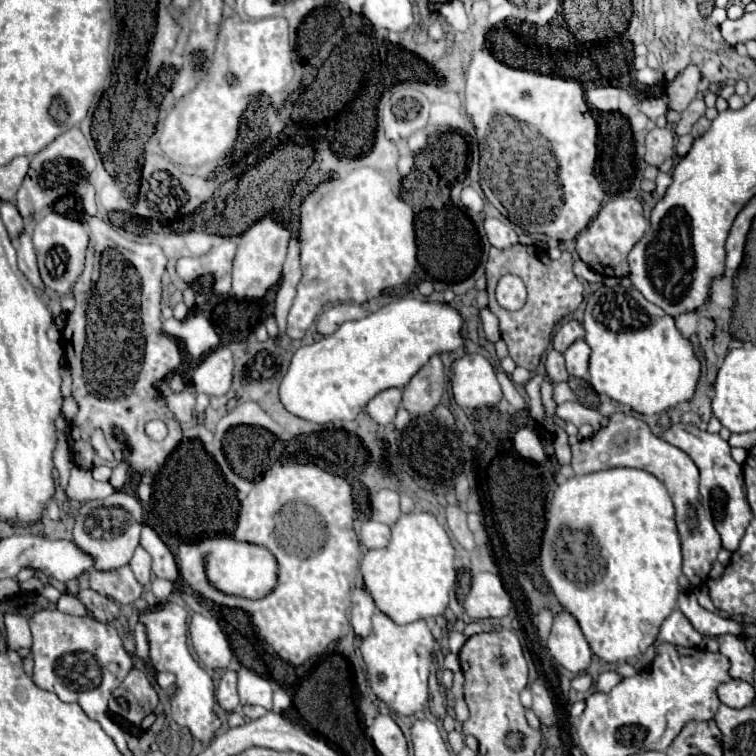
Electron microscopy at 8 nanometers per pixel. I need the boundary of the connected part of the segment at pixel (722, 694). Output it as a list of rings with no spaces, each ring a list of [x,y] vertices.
[[[729,680],[717,688],[719,700],[729,708],[745,708],[755,702],[755,690],[749,682]]]

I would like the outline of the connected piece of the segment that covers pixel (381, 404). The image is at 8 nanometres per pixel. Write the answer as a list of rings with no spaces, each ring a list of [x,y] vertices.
[[[387,388],[387,390],[379,392],[373,400],[369,400],[367,412],[371,414],[371,418],[375,422],[389,424],[395,418],[399,402],[401,402],[401,390],[399,388]]]

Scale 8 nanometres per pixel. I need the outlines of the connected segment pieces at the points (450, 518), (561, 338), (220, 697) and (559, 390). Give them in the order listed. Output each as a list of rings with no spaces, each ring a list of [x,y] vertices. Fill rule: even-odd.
[[[447,506],[447,524],[449,524],[449,530],[453,532],[453,536],[457,538],[457,542],[465,550],[473,550],[475,548],[473,534],[467,528],[467,514],[459,506]]]
[[[565,320],[559,326],[557,334],[553,336],[553,348],[559,350],[559,352],[565,352],[575,340],[579,340],[583,336],[585,336],[585,328],[583,328],[581,322],[577,322],[577,320]]]
[[[233,652],[233,658],[229,662],[227,668],[219,668],[213,670],[213,678],[215,678],[216,700],[221,708],[225,708],[227,712],[235,710],[239,706],[239,696],[237,693],[238,674],[237,669],[244,668],[238,661]],[[223,674],[223,675],[220,675]]]
[[[567,382],[555,384],[555,400],[557,400],[557,404],[567,402],[567,400],[573,400],[573,398],[575,398],[575,396],[573,396],[573,392],[571,392],[571,388],[569,388]]]

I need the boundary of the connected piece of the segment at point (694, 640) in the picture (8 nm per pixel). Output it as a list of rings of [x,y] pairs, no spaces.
[[[675,610],[661,626],[661,632],[657,636],[657,644],[659,640],[663,642],[671,642],[671,644],[679,644],[679,646],[699,646],[702,642],[703,636],[693,628],[693,624],[687,620],[687,616],[681,610]]]

